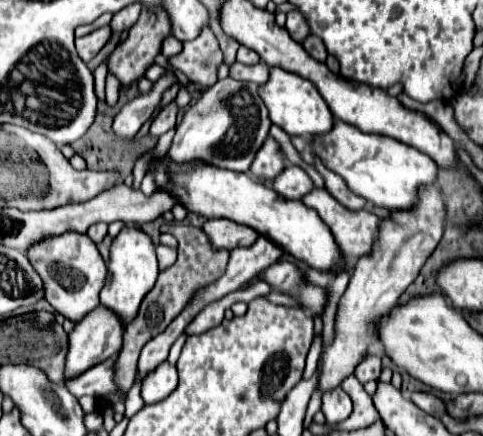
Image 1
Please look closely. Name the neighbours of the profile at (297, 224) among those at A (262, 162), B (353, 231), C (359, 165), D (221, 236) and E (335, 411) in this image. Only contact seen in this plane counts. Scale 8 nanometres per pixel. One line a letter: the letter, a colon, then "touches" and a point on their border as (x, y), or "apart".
A: touches (256, 178)
B: touches (326, 225)
C: apart
D: touches (237, 223)
E: apart

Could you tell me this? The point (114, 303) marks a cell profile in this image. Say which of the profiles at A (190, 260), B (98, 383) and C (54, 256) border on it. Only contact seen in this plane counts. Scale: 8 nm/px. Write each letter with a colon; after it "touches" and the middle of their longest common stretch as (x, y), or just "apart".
A: touches (143, 299)
B: apart
C: touches (105, 282)

